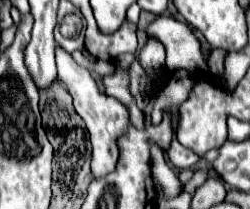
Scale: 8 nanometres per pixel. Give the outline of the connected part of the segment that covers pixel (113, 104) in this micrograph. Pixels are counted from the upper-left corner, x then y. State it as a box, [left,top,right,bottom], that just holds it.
[55,45,129,177]

